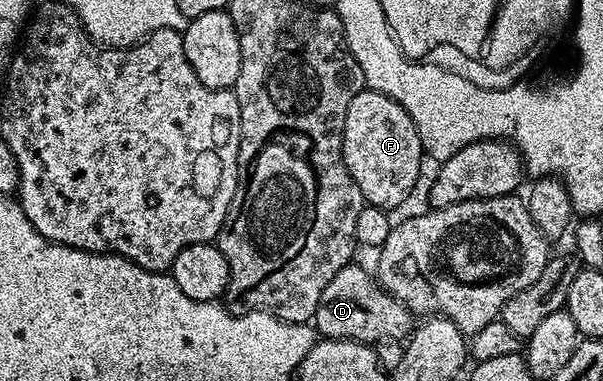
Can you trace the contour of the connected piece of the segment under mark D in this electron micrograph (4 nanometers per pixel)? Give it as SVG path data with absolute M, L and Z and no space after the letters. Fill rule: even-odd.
M357 265L339 268L339 272L335 272L335 280L323 288L323 296L319 296L319 308L315 308L311 319L316 333L322 339L350 338L353 342L366 344L376 344L388 338L408 339L415 329L415 315L404 302L392 298L370 271L368 274Z

